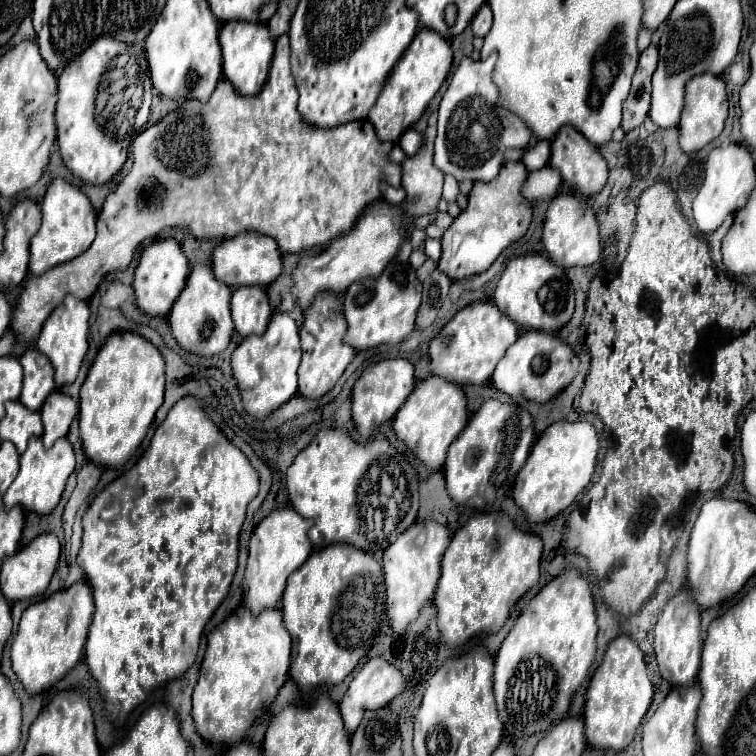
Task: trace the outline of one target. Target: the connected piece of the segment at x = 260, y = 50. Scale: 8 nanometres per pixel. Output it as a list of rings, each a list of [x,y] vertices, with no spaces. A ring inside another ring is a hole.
[[[227,22],[221,28],[219,42],[223,48],[223,74],[225,74],[225,78],[229,82],[233,82],[237,92],[241,92],[245,96],[255,96],[263,88],[263,84],[269,76],[273,48],[275,48],[275,42],[269,36],[267,24]]]

